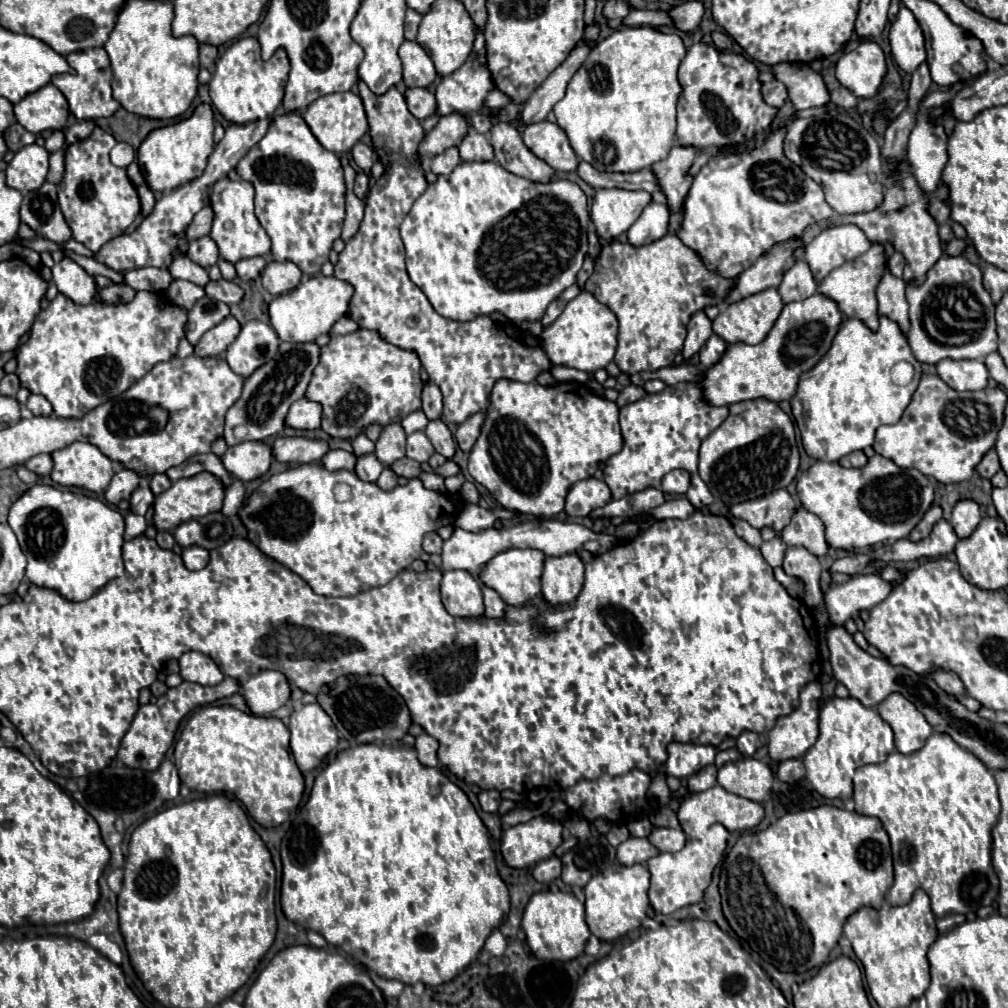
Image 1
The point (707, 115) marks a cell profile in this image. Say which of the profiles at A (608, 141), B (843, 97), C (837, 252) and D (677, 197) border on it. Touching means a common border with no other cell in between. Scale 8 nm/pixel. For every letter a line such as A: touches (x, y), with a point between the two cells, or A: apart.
A: touches (679, 96)
B: apart
C: apart
D: touches (689, 146)

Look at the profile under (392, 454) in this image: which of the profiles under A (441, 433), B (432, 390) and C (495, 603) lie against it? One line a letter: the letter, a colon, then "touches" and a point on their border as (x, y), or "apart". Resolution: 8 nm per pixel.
A: apart
B: apart
C: apart

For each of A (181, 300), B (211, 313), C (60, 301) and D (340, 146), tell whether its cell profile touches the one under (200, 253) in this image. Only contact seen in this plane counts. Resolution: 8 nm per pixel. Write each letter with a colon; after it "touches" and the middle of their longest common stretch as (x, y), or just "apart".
A: apart
B: apart
C: apart
D: apart

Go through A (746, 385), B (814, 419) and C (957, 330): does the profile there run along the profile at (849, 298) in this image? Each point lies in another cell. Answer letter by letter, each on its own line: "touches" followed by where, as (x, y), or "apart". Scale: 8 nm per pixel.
A: touches (833, 301)
B: touches (865, 324)
C: apart

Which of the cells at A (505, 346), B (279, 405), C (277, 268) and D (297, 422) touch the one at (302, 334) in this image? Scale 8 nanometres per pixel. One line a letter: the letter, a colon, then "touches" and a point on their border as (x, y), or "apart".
A: touches (351, 285)
B: touches (297, 342)
C: touches (288, 291)
D: apart

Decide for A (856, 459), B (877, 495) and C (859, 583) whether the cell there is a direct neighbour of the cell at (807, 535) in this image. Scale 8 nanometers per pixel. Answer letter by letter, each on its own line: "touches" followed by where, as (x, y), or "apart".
A: apart
B: touches (819, 519)
C: apart

